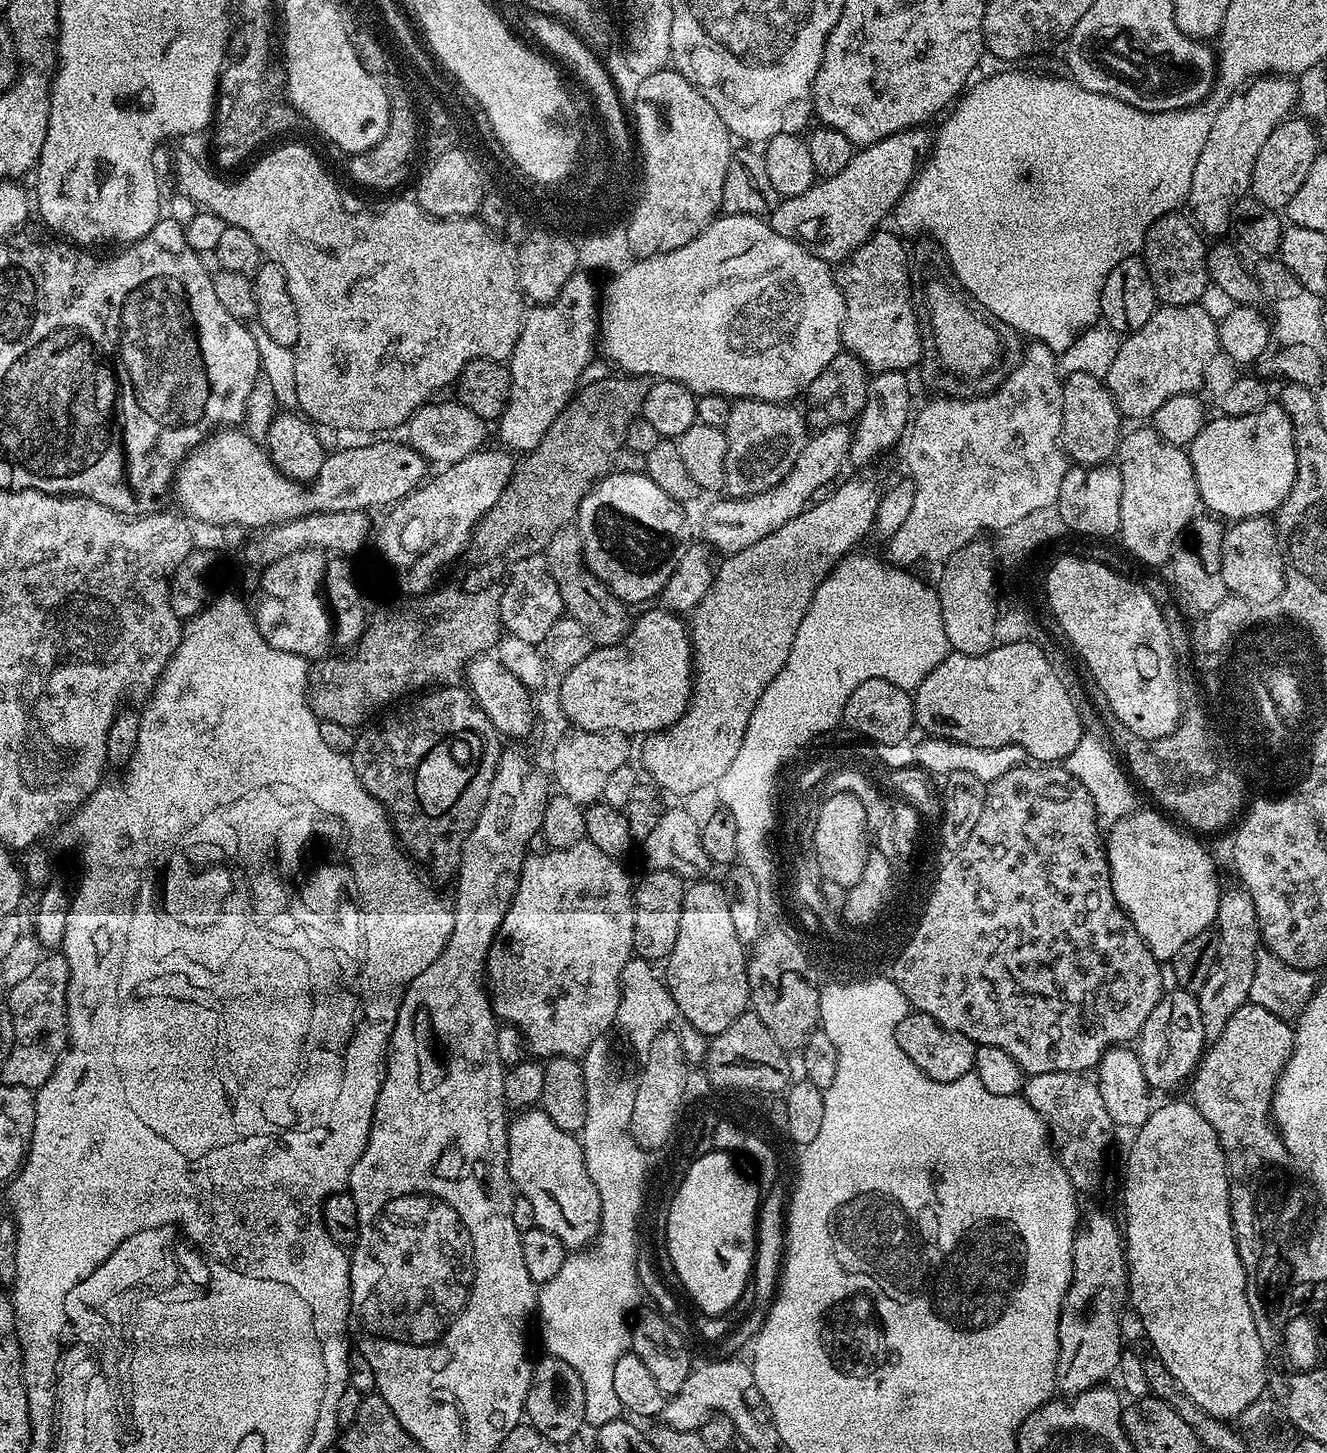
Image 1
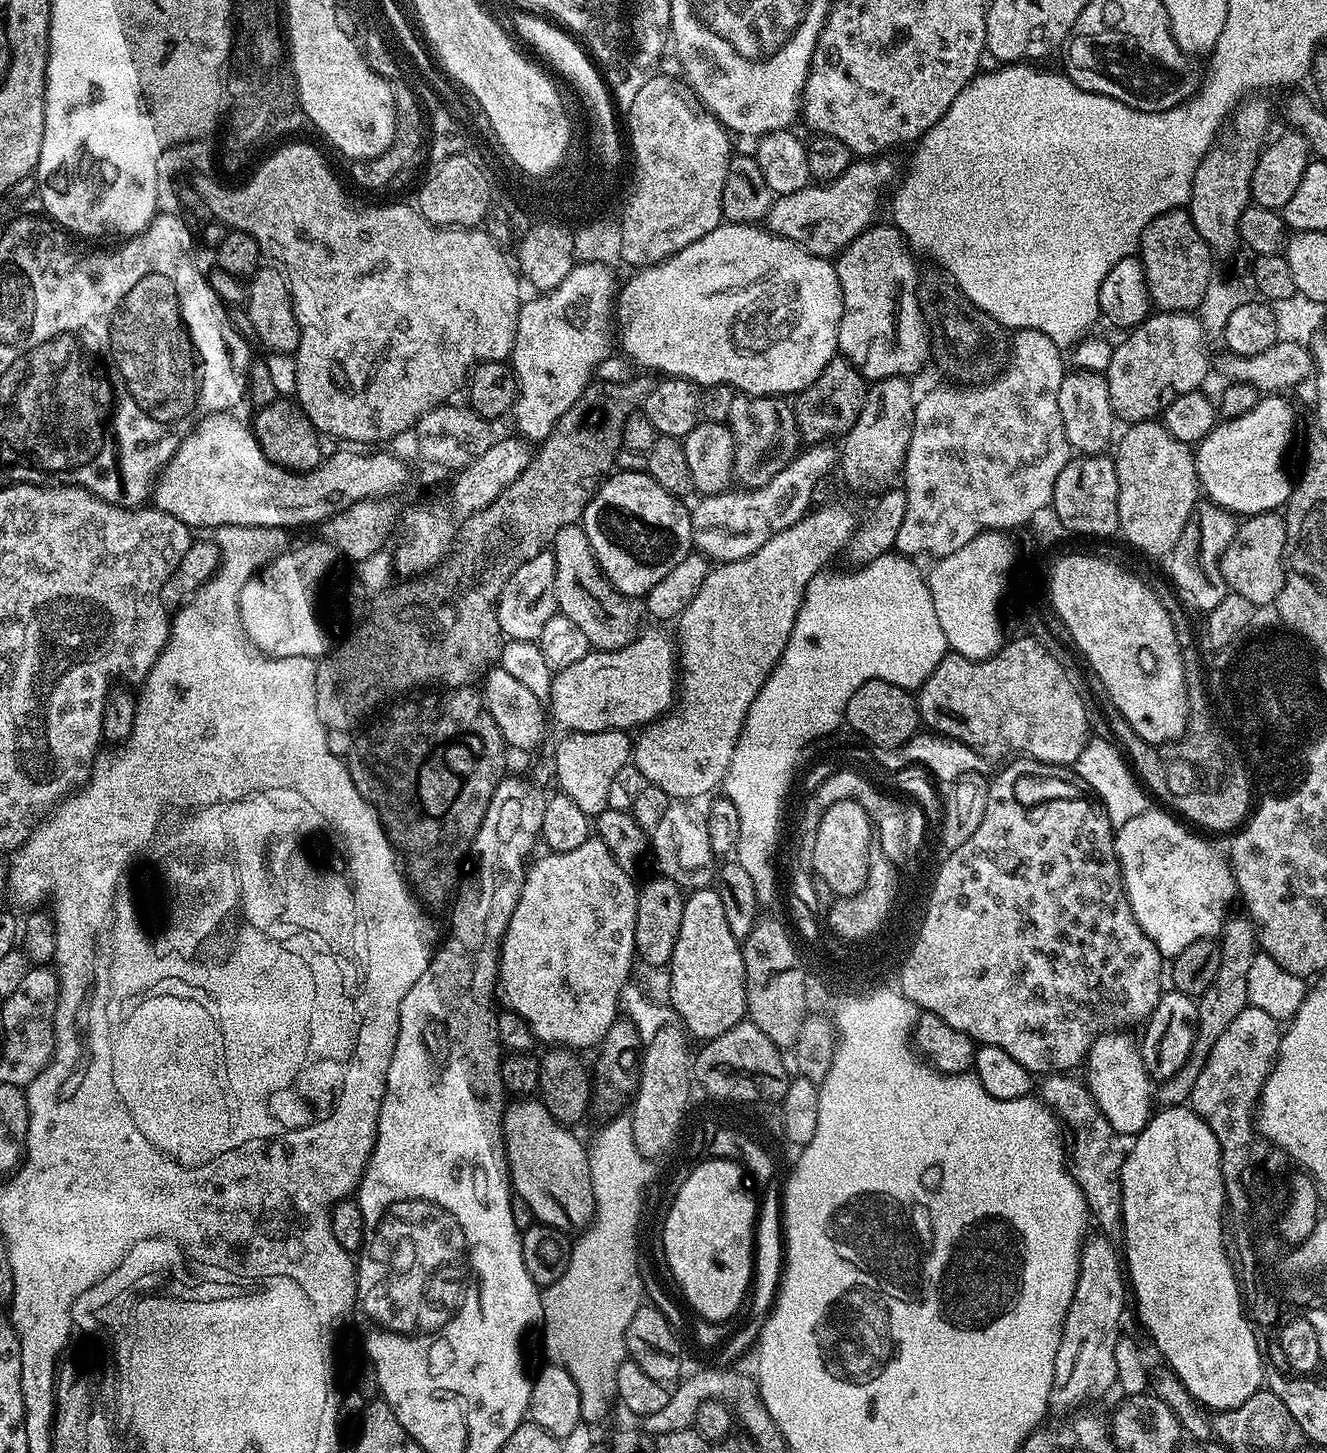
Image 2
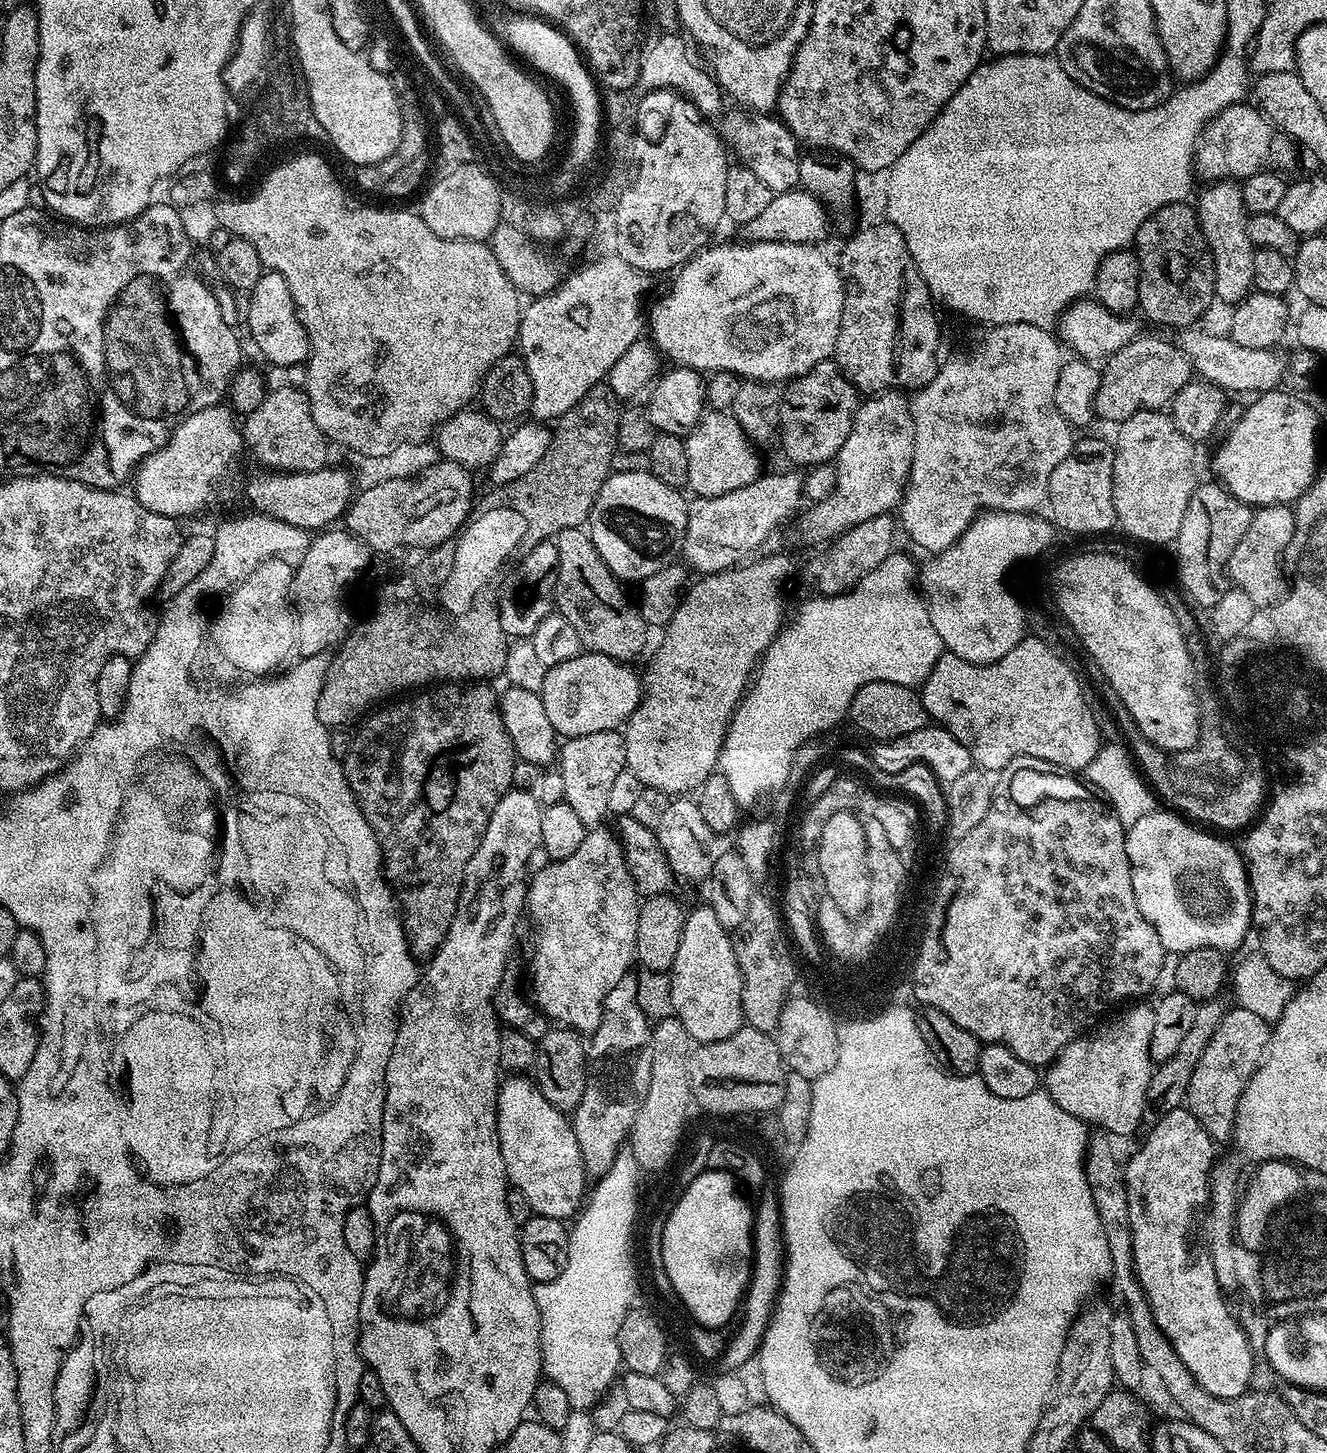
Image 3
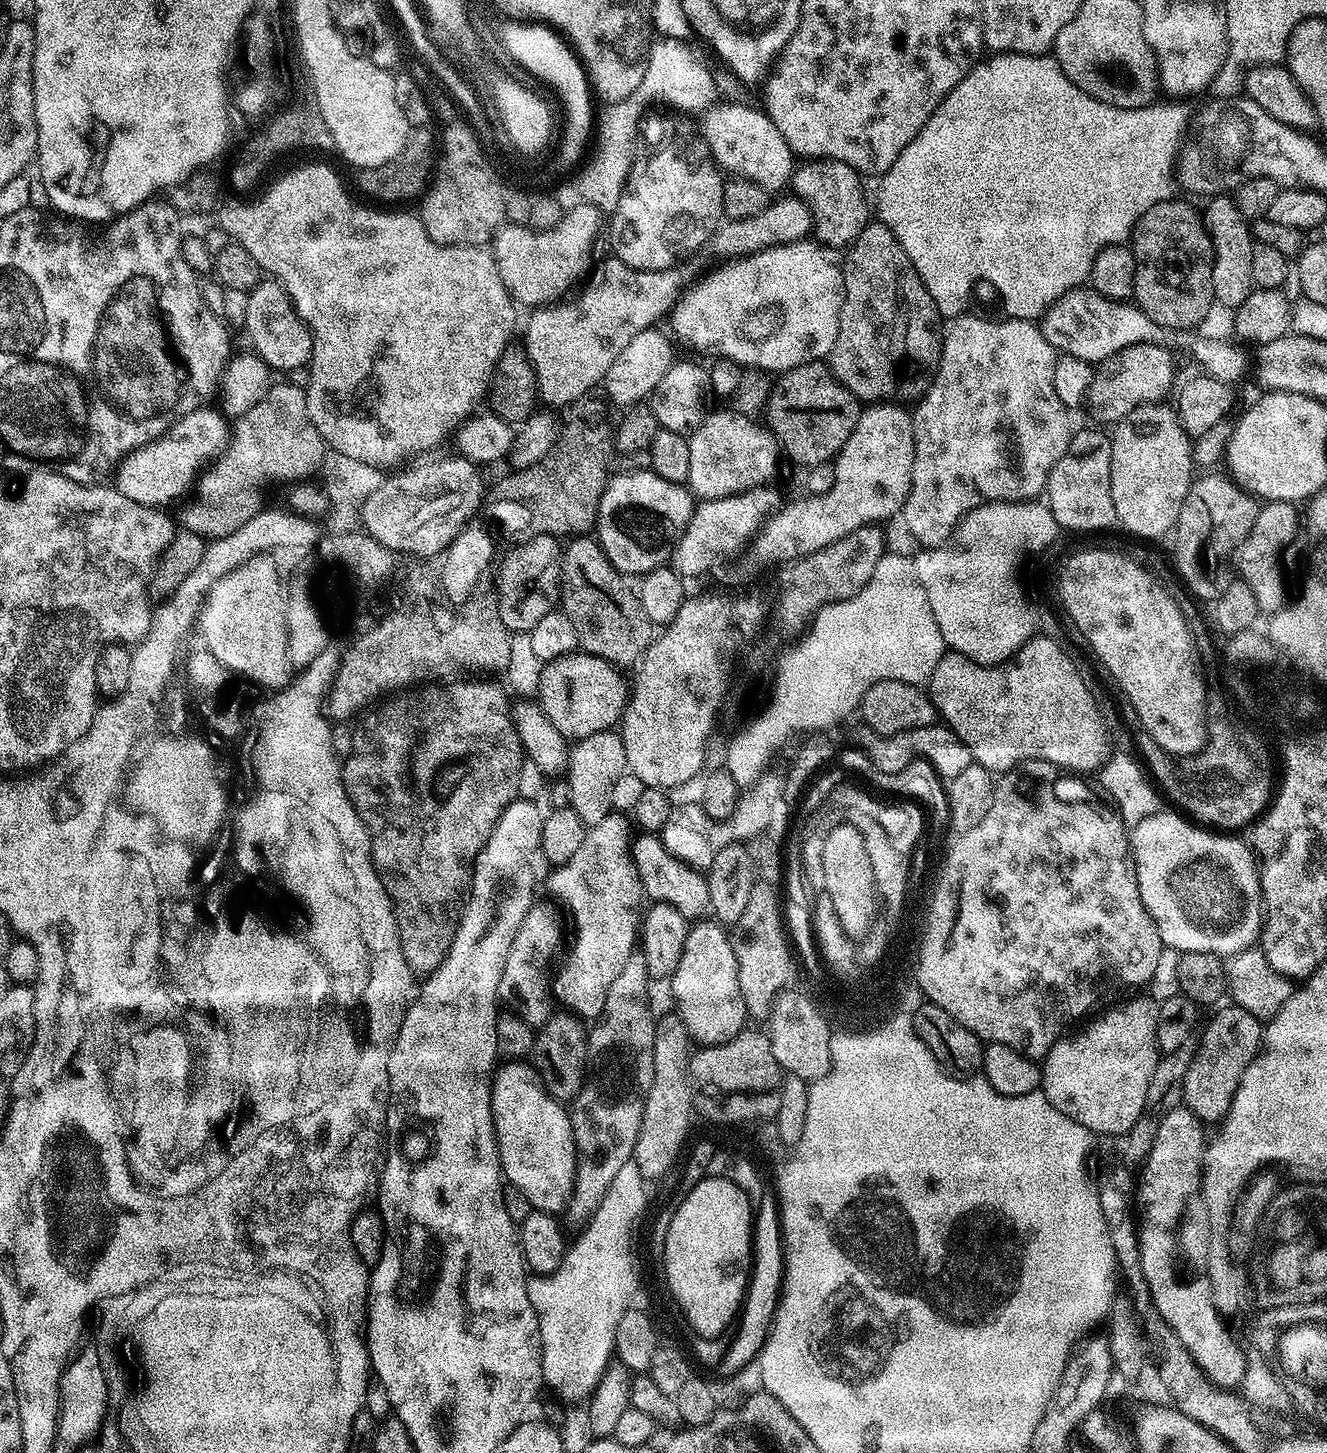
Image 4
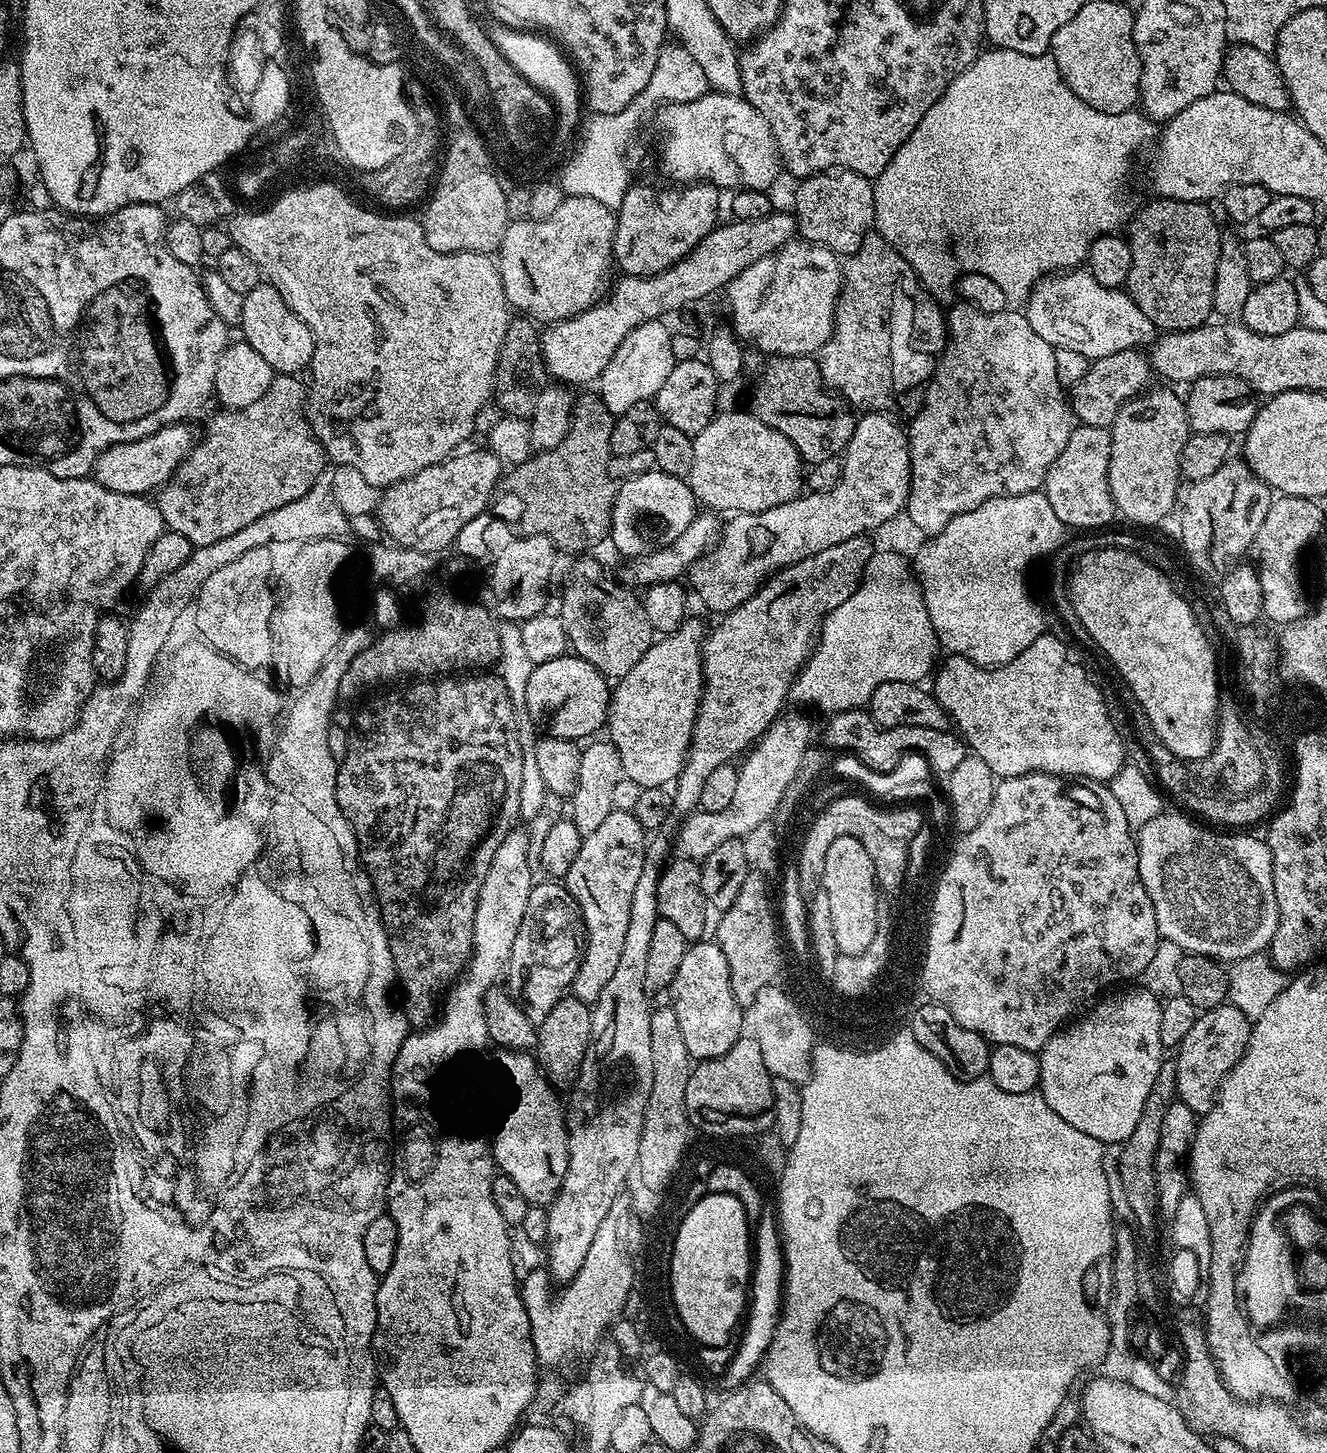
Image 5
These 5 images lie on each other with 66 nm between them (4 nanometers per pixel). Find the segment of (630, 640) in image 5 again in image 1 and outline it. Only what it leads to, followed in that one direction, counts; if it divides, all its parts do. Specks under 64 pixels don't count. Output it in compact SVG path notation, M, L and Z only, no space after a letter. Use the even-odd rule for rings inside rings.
M575 523L562 526L562 530L558 530L554 538L550 538L546 555L552 564L558 590L562 594L565 613L582 622L582 627L586 629L586 634L590 634L593 645L616 644L624 639L634 623L633 613L628 613L631 612L629 605L619 600L588 568L588 563L584 560L582 534Z

